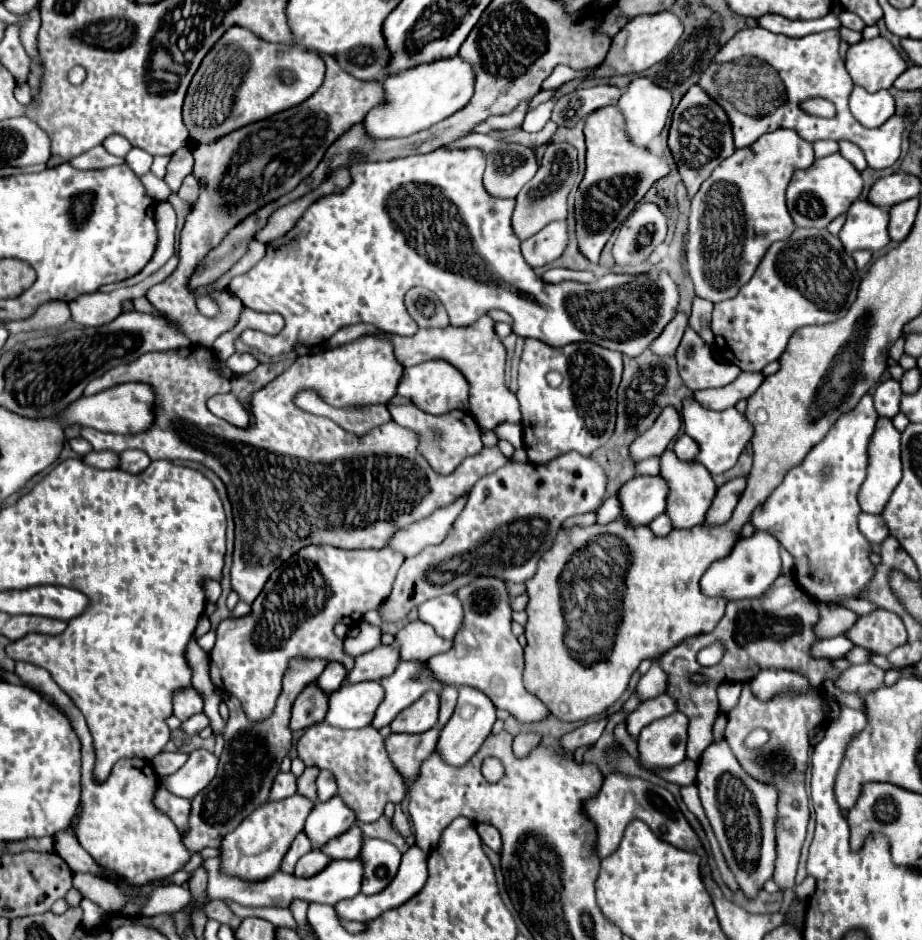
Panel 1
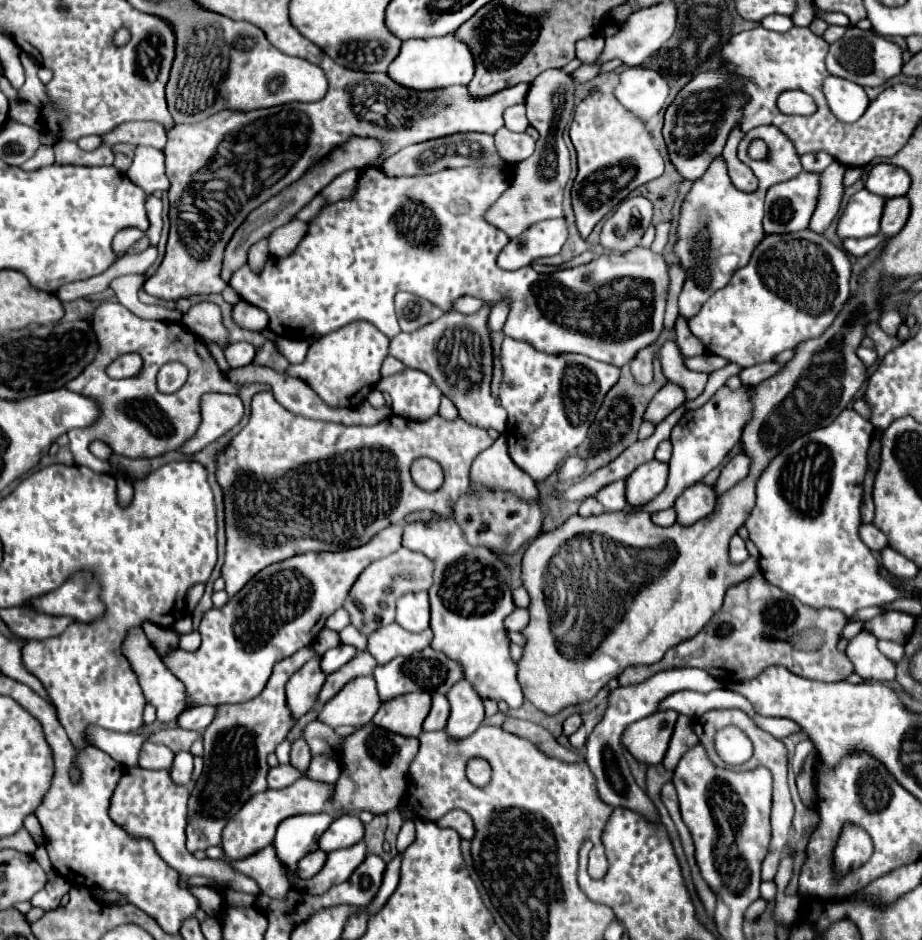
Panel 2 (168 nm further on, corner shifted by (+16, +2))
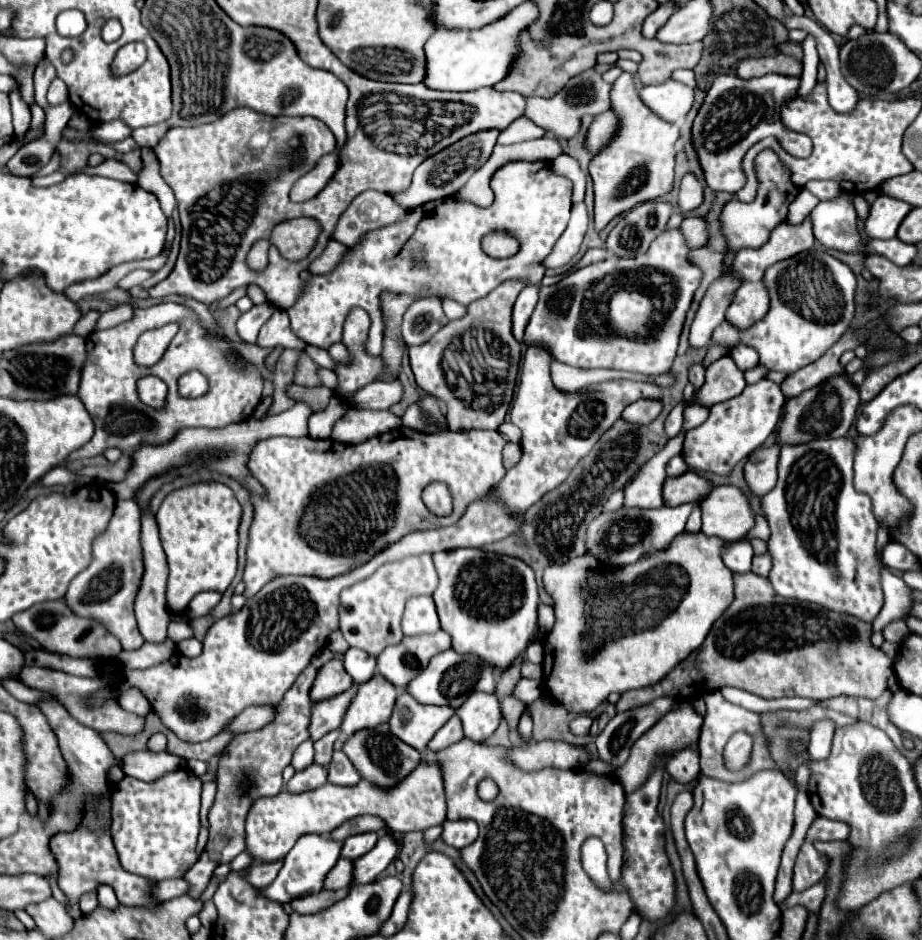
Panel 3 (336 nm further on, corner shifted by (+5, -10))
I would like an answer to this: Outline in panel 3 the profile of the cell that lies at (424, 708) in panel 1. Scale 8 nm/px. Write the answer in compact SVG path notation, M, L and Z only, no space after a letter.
M399 694L393 714L389 718L391 732L405 744L423 752L433 734L455 714L449 706L425 706L419 704L411 694Z

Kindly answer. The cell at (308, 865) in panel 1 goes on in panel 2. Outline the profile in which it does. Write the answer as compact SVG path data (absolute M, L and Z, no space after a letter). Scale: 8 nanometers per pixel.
M314 850L312 854L306 854L304 860L300 860L300 866L296 868L296 874L300 878L312 878L314 874L318 874L322 870L324 862L326 862L326 852Z

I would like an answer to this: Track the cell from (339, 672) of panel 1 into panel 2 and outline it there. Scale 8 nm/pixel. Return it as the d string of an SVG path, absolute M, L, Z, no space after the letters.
M338 646L338 648L332 648L324 654L324 658L320 660L320 668L324 674L332 674L334 670L338 670L340 666L344 666L352 656L356 654L356 648L354 646Z

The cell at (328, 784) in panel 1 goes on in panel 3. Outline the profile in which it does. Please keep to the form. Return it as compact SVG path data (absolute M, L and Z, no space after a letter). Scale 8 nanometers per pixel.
M341 750L333 752L333 760L329 764L329 782L339 786L355 786L357 782L361 782L359 772Z

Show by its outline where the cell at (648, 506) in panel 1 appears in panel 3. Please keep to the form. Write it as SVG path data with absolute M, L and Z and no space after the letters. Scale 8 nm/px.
M685 472L677 478L667 478L663 486L663 498L667 506L679 506L683 502L701 502L709 490L711 482L695 472Z

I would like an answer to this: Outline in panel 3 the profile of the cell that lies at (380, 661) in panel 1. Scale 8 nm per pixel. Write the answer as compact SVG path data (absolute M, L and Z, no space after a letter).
M353 686L351 690L347 690L343 694L329 698L329 700L315 702L311 706L311 726L309 726L309 738L311 740L319 740L327 732L341 726L343 714L345 714L355 690L357 690L357 686Z

